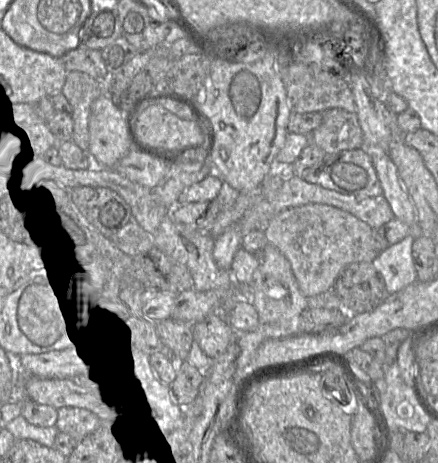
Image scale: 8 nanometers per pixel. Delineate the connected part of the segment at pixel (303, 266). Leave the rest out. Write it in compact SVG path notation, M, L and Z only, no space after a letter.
M307 204L280 212L270 221L265 235L290 262L299 289L306 298L331 289L346 265L372 263L381 252L373 228L351 213L326 204Z

